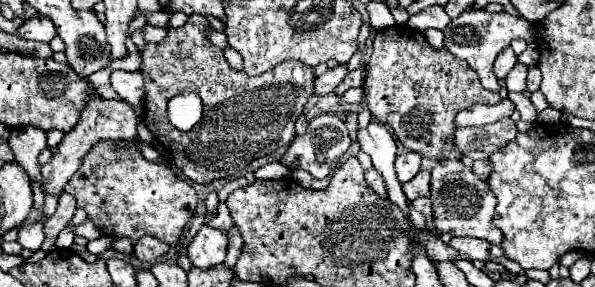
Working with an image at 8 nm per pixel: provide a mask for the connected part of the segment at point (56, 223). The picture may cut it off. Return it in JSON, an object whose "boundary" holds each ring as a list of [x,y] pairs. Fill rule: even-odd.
{"boundary":[[[62,194],[60,200],[58,200],[58,208],[56,212],[46,220],[44,224],[44,242],[42,242],[42,250],[44,252],[50,252],[54,246],[56,246],[56,238],[58,238],[58,232],[70,224],[72,216],[76,212],[76,200],[70,196],[70,194]]]}

